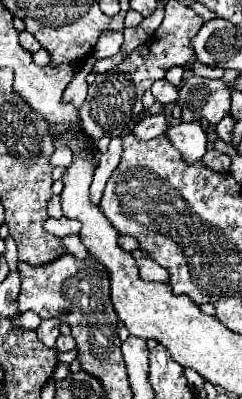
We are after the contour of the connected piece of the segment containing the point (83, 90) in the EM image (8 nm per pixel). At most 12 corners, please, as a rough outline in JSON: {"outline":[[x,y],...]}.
{"outline":[[87,57],[63,94],[79,112],[87,96],[86,77],[96,59]]}

